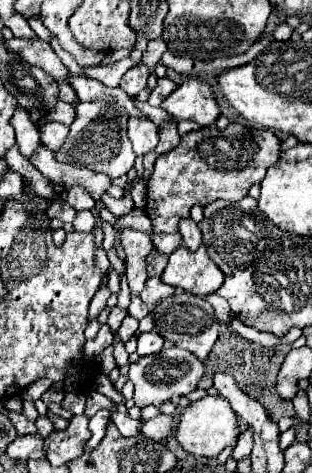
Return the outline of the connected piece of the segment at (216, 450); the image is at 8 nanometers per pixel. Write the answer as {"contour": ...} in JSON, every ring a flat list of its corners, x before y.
{"contour":[[205,397,201,401,191,403,179,415,175,437,183,445,183,449,191,455,217,457,225,447,233,447,237,443,237,439,241,437,241,429,237,427,237,415,223,397]]}

